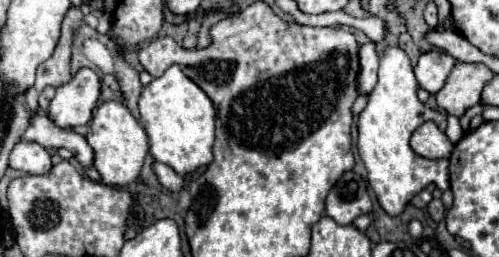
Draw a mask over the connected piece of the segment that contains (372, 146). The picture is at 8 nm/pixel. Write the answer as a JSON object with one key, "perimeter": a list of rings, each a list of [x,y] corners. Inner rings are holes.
{"perimeter":[[[388,48],[380,58],[380,70],[378,70],[378,84],[370,92],[368,104],[362,110],[358,118],[358,152],[364,160],[364,166],[368,170],[368,182],[374,190],[380,206],[386,214],[402,214],[406,204],[424,190],[428,184],[436,184],[440,190],[450,188],[450,170],[448,160],[428,160],[418,156],[410,148],[410,136],[412,132],[426,121],[433,121],[440,128],[446,128],[446,114],[436,112],[422,104],[414,94],[414,90],[408,90],[408,82],[416,82],[410,58],[400,48]],[[394,66],[394,70],[392,70]],[[400,92],[400,96],[396,94]]]}

